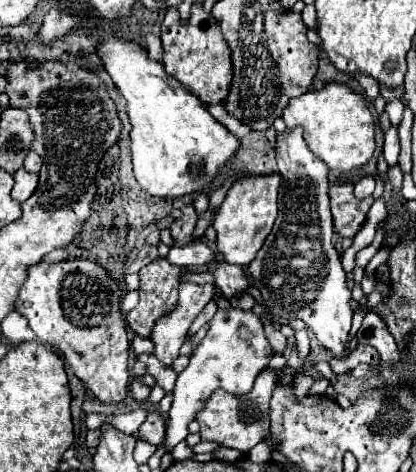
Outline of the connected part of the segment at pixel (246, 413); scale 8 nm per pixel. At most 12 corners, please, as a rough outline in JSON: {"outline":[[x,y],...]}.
{"outline":[[277,374],[251,392],[217,390],[195,420],[201,440],[247,454],[269,434]]}

